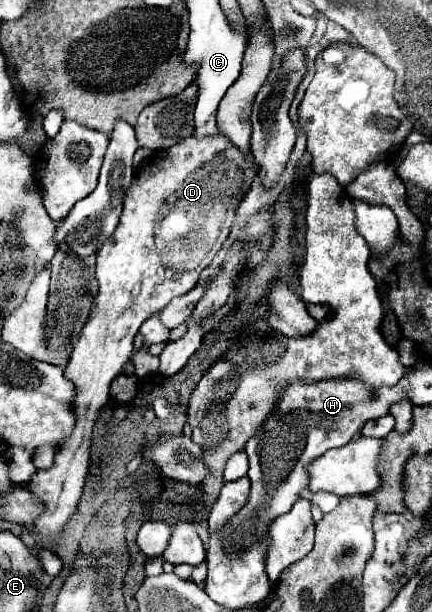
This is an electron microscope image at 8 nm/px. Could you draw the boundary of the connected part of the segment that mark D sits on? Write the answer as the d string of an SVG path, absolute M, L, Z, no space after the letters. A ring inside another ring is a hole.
M224 135L194 139L188 137L168 151L158 151L150 165L136 171L134 181L124 197L124 211L120 215L120 223L110 239L96 253L96 279L98 279L98 295L94 299L92 315L84 325L78 345L72 351L64 377L74 383L74 415L76 425L68 439L64 439L54 455L54 463L48 469L38 469L30 481L28 491L44 505L44 513L36 517L34 529L42 539L46 535L58 535L64 525L70 521L76 511L78 499L82 495L84 481L88 477L90 467L90 447L94 437L94 425L100 417L100 409L106 405L110 397L110 383L122 371L124 363L130 359L134 351L134 337L140 325L154 313L162 311L172 299L186 295L192 287L196 287L202 269L210 265L214 255L220 251L224 241L230 235L230 227L234 221L234 213L238 203L250 189L250 183L256 177L256 163L250 155L240 153Z

